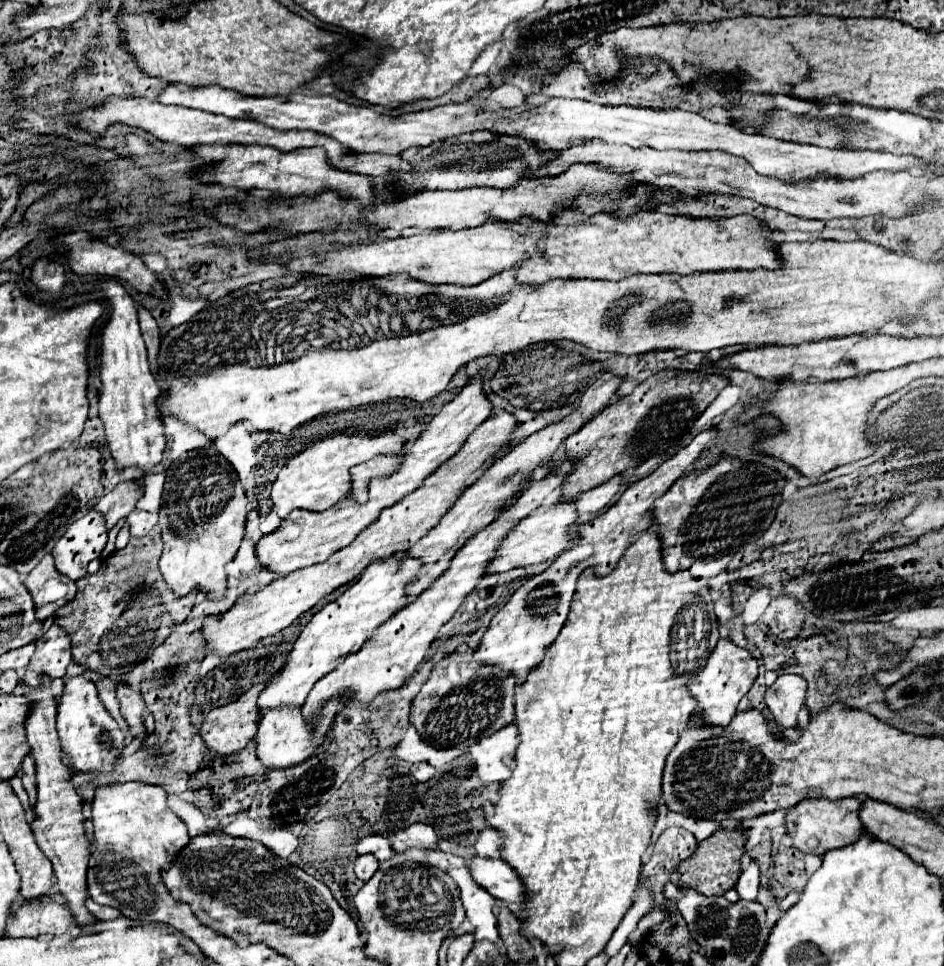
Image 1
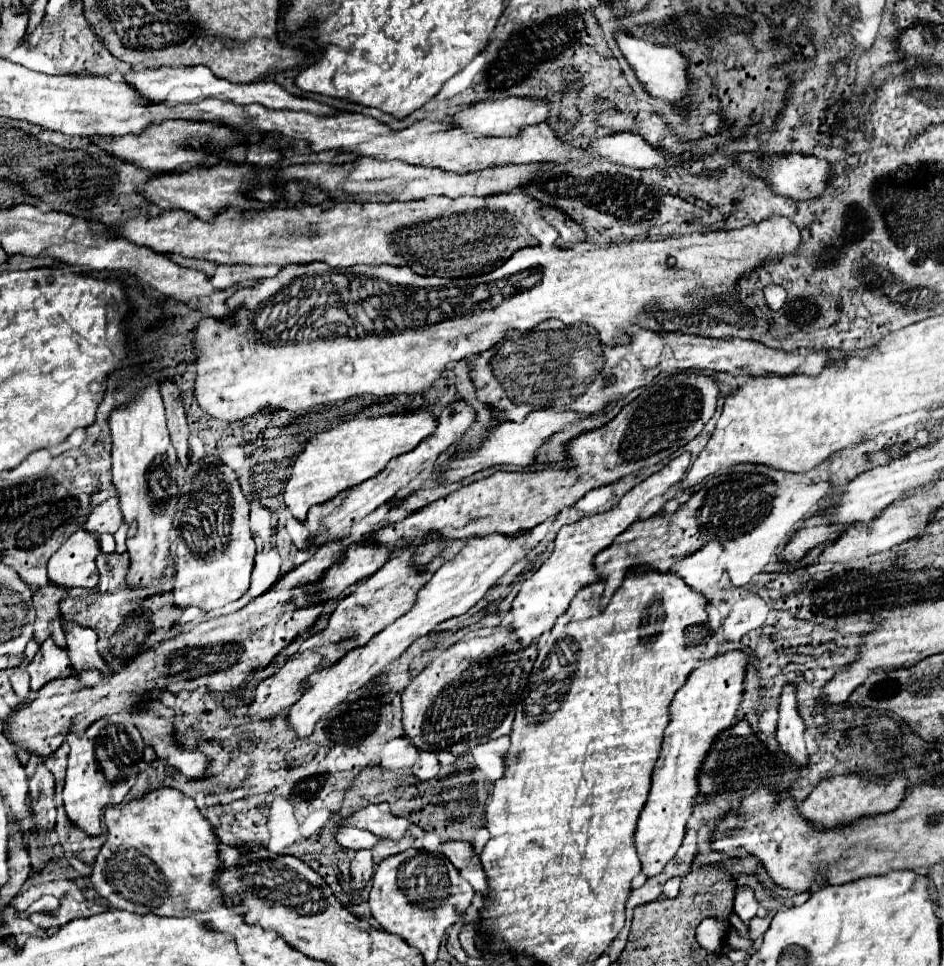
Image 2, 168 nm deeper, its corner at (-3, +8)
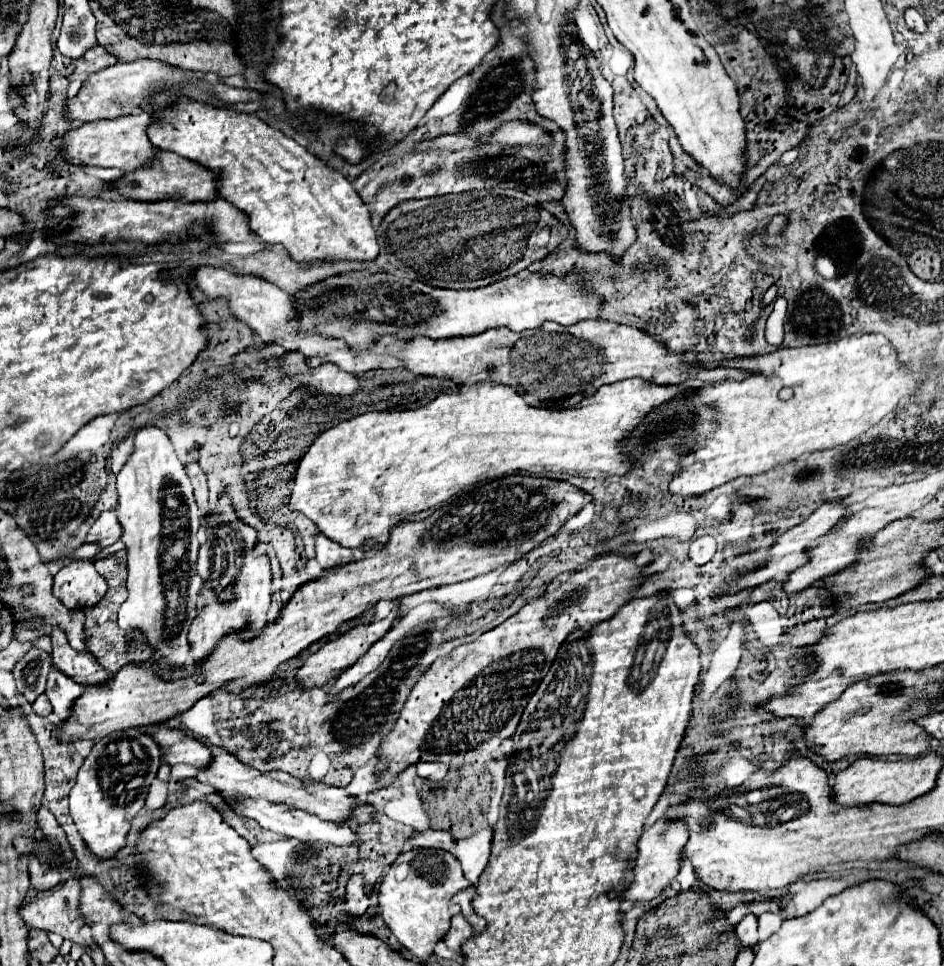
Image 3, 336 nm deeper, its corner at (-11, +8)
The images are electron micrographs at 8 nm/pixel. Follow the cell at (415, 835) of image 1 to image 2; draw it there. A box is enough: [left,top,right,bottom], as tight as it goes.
[341,805,411,839]

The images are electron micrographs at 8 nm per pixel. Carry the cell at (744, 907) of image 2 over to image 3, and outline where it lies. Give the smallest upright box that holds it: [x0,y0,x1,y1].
[735,915,757,947]

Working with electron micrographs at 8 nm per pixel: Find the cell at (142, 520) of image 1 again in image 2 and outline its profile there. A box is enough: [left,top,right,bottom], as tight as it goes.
[113,521,129,554]

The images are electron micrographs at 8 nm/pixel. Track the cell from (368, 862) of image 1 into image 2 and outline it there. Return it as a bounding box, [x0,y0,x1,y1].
[351,849,373,895]

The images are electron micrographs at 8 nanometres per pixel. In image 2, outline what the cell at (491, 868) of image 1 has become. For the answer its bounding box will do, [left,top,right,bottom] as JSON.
[441,841,475,869]

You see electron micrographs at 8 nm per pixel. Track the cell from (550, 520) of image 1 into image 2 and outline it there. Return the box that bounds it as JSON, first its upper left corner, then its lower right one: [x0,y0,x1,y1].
[287,535,529,739]

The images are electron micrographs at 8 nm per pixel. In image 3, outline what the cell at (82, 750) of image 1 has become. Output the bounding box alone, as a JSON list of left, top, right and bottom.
[69,729,161,859]

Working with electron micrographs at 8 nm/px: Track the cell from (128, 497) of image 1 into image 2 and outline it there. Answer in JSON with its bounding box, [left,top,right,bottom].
[83,497,123,533]

